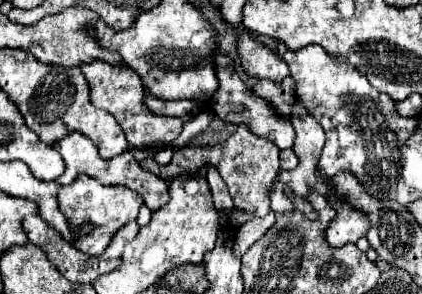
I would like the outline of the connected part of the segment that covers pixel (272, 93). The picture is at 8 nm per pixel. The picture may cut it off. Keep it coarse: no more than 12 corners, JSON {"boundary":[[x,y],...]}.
{"boundary":[[261,79],[253,93],[291,119],[293,79]]}

